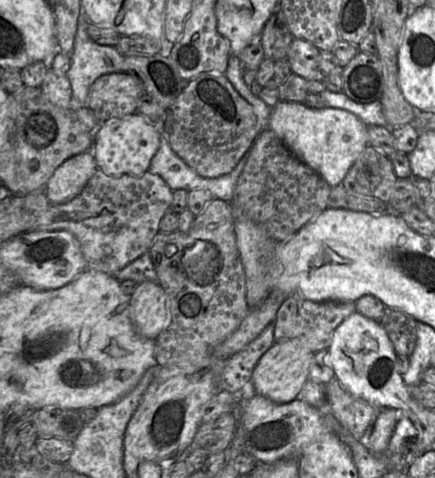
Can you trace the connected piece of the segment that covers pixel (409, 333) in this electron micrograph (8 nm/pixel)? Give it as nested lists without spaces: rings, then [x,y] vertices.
[[[386,307],[380,324],[393,344],[397,356],[412,354],[417,340],[416,322],[409,314]]]

